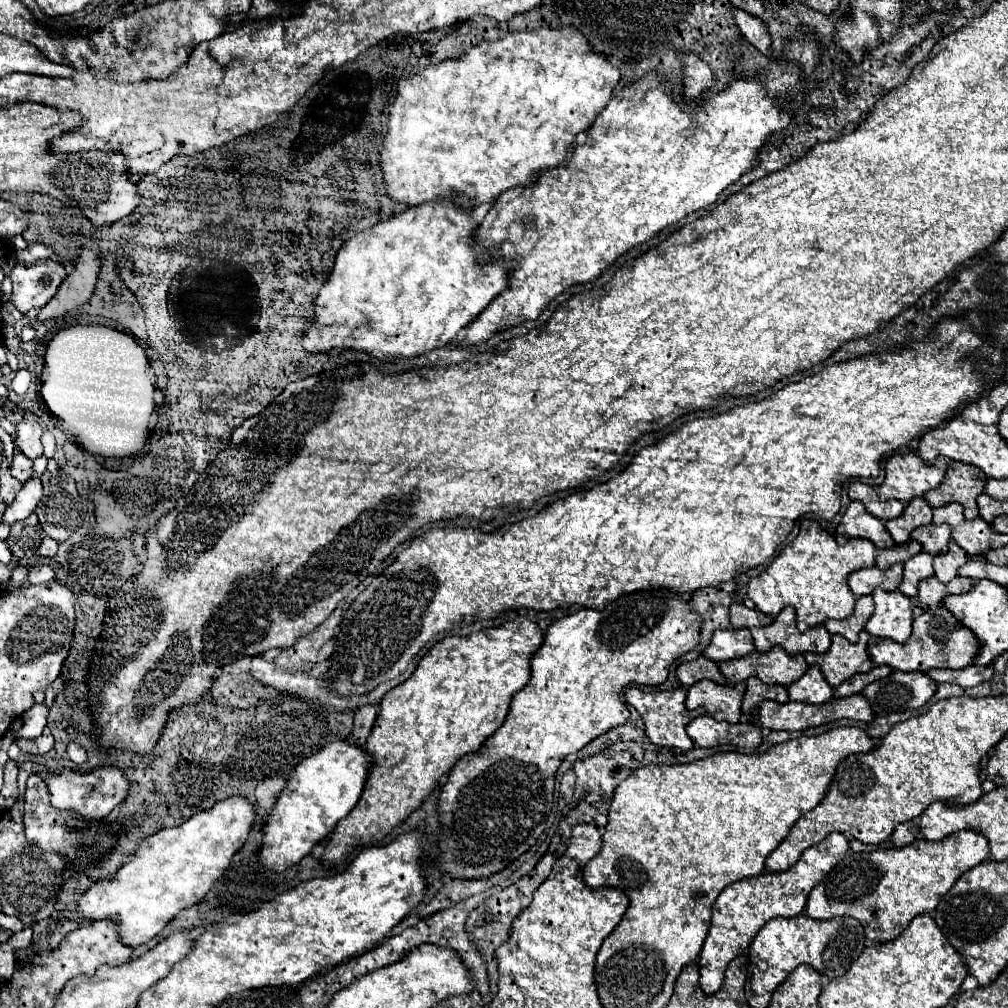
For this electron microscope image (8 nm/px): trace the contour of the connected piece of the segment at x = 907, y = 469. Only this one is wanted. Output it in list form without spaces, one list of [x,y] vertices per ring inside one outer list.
[[[894,454],[886,460],[886,478],[884,482],[878,486],[878,496],[882,500],[902,500],[902,502],[910,502],[916,496],[924,496],[928,490],[934,490],[936,486],[940,486],[940,482],[944,480],[948,468],[948,460],[944,456],[938,456],[936,462],[932,466],[928,466],[922,458],[918,458],[916,454]]]

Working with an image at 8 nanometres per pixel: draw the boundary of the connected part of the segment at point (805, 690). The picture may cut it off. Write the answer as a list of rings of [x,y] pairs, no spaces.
[[[810,666],[808,672],[800,680],[796,680],[788,686],[788,694],[790,694],[790,700],[796,700],[796,702],[822,704],[822,702],[828,702],[834,696],[834,690],[824,680],[820,668]]]

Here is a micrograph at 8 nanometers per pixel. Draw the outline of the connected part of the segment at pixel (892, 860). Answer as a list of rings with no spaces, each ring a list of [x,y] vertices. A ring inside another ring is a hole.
[[[962,830],[938,842],[916,840],[904,848],[888,848],[888,850],[872,850],[872,852],[850,850],[842,858],[842,862],[834,868],[834,872],[828,872],[828,876],[810,892],[806,902],[806,916],[814,920],[832,920],[838,916],[852,916],[864,926],[866,938],[870,938],[874,944],[894,940],[910,924],[914,916],[930,914],[940,902],[940,898],[950,890],[950,886],[954,886],[954,882],[966,870],[984,862],[988,854],[990,854],[988,840],[974,830]]]

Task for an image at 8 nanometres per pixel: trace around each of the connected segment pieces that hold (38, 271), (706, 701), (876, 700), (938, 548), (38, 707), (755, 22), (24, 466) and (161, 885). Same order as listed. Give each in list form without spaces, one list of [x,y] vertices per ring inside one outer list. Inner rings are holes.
[[[38,260],[36,264],[30,266],[18,262],[10,272],[10,280],[14,288],[10,302],[22,314],[28,314],[30,308],[38,310],[54,298],[56,290],[60,288],[66,276],[68,274],[64,266],[54,260]]]
[[[700,680],[688,688],[686,708],[694,710],[698,706],[704,706],[712,718],[736,724],[742,716],[740,706],[744,692],[746,692],[744,682],[740,682],[738,686],[722,686],[712,680]]]
[[[898,672],[868,684],[862,694],[876,714],[894,714],[924,706],[938,690],[938,684],[924,672]]]
[[[928,524],[928,526],[920,526],[916,530],[912,530],[910,534],[914,540],[918,540],[922,544],[922,550],[936,556],[936,554],[944,554],[948,550],[948,542],[950,542],[950,526],[948,524]]]
[[[34,704],[30,710],[24,712],[24,724],[16,732],[16,738],[38,738],[46,726],[48,710],[44,704]]]
[[[736,10],[736,12],[734,12],[734,18],[736,18],[736,24],[738,24],[740,32],[744,34],[744,38],[746,38],[750,44],[754,44],[762,54],[772,56],[770,36],[768,36],[766,26],[764,26],[758,18],[746,14],[744,10]]]
[[[18,452],[16,456],[14,456],[14,462],[12,462],[12,476],[14,478],[18,478],[20,482],[24,482],[24,480],[28,480],[30,478],[30,474],[32,474],[32,460],[28,460],[22,452]]]
[[[232,796],[220,804],[214,804],[210,810],[194,814],[190,820],[186,820],[180,826],[164,828],[164,830],[148,836],[136,850],[136,854],[130,858],[130,862],[124,864],[114,878],[100,880],[78,900],[80,916],[92,918],[92,920],[112,918],[118,924],[122,942],[132,948],[152,940],[180,910],[198,904],[210,892],[212,884],[230,866],[232,856],[246,842],[246,838],[254,826],[254,820],[256,820],[256,806],[252,802],[248,802],[246,798]]]

